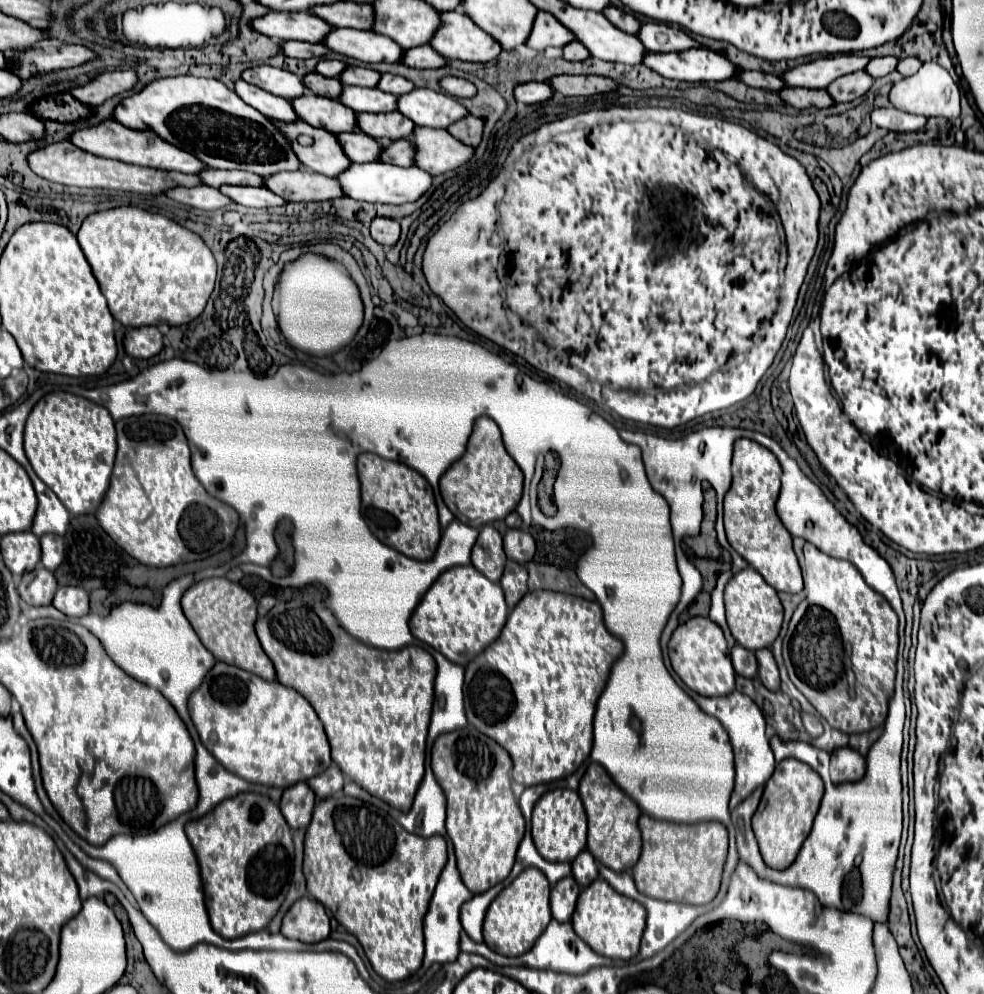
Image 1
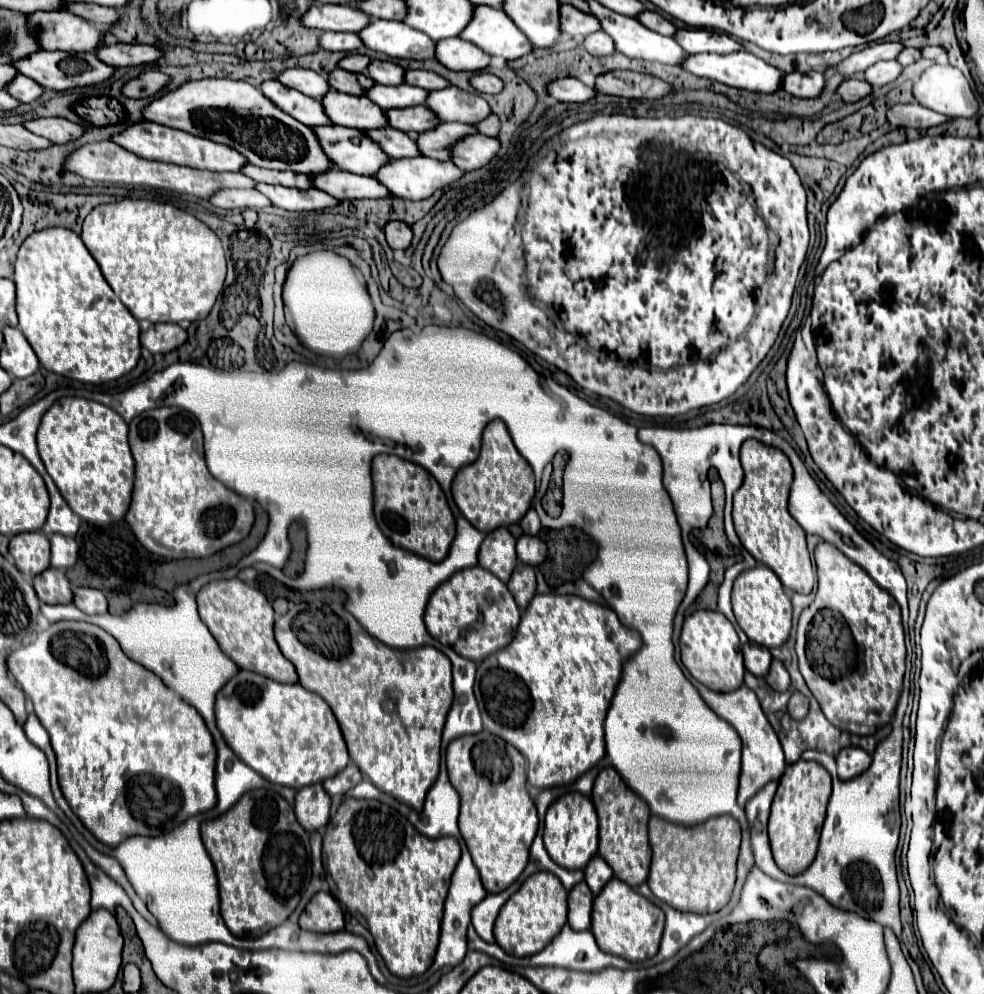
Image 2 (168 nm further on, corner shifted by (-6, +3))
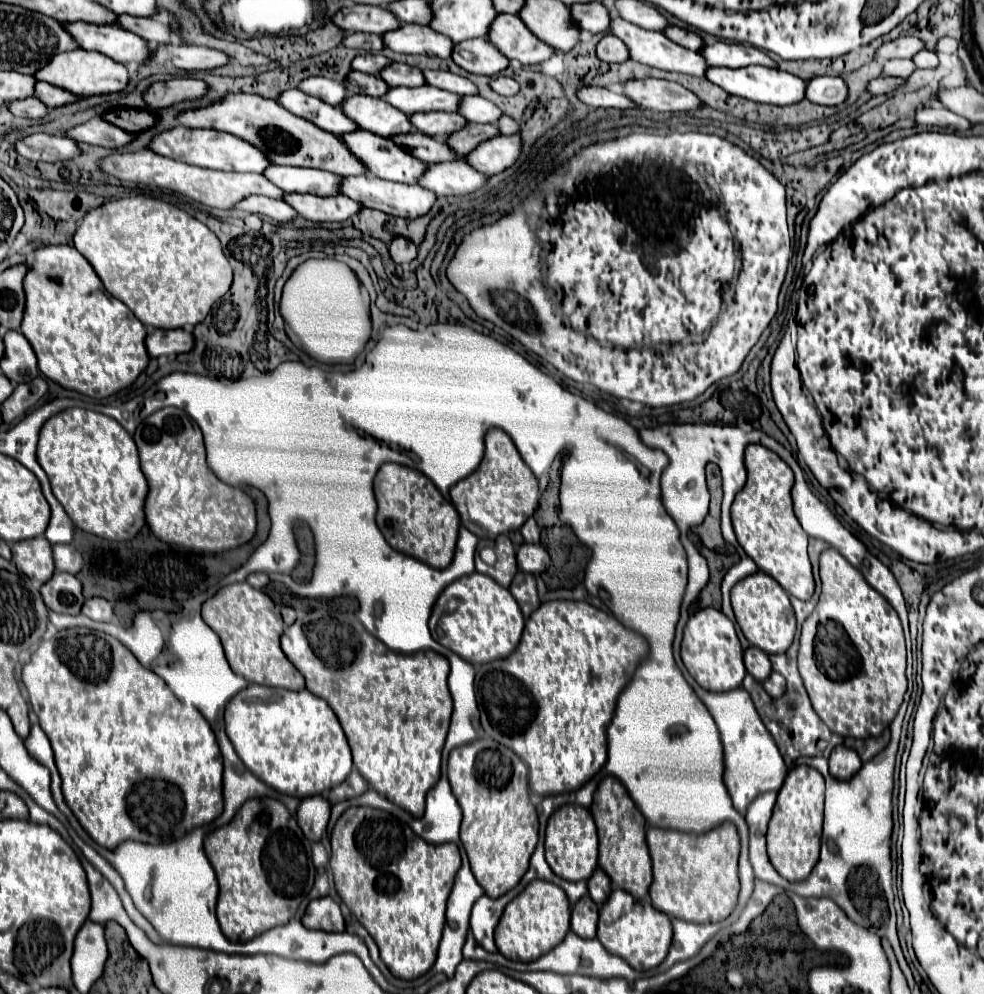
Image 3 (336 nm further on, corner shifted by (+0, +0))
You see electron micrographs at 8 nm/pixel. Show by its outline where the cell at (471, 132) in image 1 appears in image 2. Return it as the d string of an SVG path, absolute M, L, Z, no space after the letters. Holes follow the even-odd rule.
M491 114L491 116L487 116L485 120L477 122L475 128L477 128L479 134L485 134L485 136L497 136L497 134L499 134L499 118L497 118L495 114Z

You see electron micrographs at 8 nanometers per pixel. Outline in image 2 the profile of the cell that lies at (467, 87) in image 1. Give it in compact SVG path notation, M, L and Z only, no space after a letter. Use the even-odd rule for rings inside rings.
M475 74L469 82L481 94L497 94L503 88L503 82L493 74Z

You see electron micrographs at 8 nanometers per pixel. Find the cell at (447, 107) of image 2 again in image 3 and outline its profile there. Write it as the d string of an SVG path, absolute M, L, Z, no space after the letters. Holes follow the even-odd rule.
M479 95L465 97L465 99L461 101L459 113L461 113L467 121L473 121L473 123L497 123L497 121L501 119L501 115L503 115L503 111L501 111L495 103L483 99L483 97L479 97Z

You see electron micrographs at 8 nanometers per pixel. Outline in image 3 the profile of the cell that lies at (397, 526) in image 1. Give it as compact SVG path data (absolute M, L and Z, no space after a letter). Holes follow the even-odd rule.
M385 463L375 477L375 497L379 503L377 525L387 543L435 569L445 569L455 553L459 535L459 513L439 493L439 489L417 469Z

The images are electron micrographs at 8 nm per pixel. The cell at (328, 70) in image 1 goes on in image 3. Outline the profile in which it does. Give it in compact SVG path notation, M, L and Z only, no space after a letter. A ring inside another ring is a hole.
M365 53L365 55L359 55L353 59L355 71L363 71L363 73L371 73L371 75L379 75L385 65L391 65L391 59L383 57L381 53Z

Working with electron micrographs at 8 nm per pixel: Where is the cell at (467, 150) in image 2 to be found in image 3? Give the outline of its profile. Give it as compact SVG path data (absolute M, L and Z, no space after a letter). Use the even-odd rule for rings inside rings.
M499 135L489 141L483 141L475 151L467 155L467 161L487 175L495 175L499 171L505 171L507 167L515 165L515 159L519 159L523 151L523 139L521 135Z

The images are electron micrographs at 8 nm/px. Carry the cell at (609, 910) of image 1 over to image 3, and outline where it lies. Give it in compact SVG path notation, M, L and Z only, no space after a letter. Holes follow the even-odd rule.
M615 889L599 911L597 939L609 953L623 957L637 971L649 971L663 963L671 947L671 935L673 927L669 915L657 911L649 901L639 901L631 897L623 889Z

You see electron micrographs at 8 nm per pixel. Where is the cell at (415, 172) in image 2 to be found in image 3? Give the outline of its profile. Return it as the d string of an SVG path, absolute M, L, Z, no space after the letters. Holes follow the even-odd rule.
M451 161L451 163L435 163L421 177L419 185L441 195L469 195L475 193L483 183L487 183L487 175L475 171L467 161Z

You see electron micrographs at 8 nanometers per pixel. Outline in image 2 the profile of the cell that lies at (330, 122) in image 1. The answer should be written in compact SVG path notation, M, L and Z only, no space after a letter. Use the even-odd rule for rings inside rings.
M329 90L321 100L325 114L337 126L371 130L387 126L385 112L365 96L349 96L337 90Z

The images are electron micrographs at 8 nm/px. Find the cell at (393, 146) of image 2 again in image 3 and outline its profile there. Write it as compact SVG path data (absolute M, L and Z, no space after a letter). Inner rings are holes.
M413 129L409 135L395 135L391 139L397 145L407 147L413 155L417 155L419 159L425 159L427 163L443 163L443 161L459 159L459 155L455 155L455 151L451 151L451 147L447 147L445 141L439 141L417 129Z

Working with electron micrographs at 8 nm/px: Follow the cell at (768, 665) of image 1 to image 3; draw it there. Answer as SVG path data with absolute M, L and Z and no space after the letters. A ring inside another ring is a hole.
M771 673L771 677L767 679L767 681L763 681L763 689L773 697L773 699L777 699L779 695L783 695L783 691L785 691L785 679L783 679L783 675L779 675L779 673Z

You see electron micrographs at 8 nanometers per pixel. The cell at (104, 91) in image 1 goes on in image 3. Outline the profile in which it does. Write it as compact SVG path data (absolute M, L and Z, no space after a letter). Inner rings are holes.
M171 79L155 83L147 93L145 101L151 109L165 109L183 101L199 101L207 95L209 85L201 79Z

